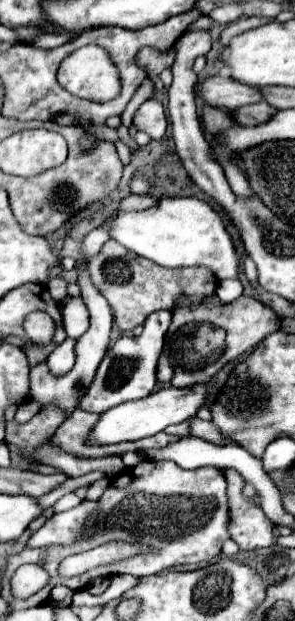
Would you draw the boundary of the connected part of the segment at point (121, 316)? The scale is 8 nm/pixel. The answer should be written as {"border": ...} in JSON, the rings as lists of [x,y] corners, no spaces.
{"border":[[[109,240],[103,244],[101,252],[91,258],[89,262],[91,280],[97,286],[97,290],[107,298],[117,324],[121,324],[123,330],[133,330],[135,326],[143,324],[145,318],[161,308],[173,308],[175,298],[179,294],[185,294],[193,298],[193,302],[201,302],[203,298],[209,298],[215,294],[217,278],[215,274],[205,266],[193,266],[193,268],[161,268],[155,262],[149,262],[125,248],[121,248],[117,242]]]}

